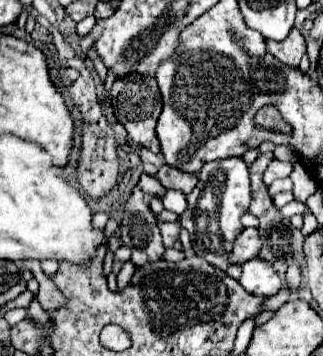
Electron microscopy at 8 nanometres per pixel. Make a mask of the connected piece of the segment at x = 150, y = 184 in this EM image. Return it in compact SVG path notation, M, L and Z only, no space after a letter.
M142 174L140 176L140 182L138 182L138 188L148 194L148 196L158 196L162 198L166 194L166 188L154 178L154 176L148 176L148 174Z

